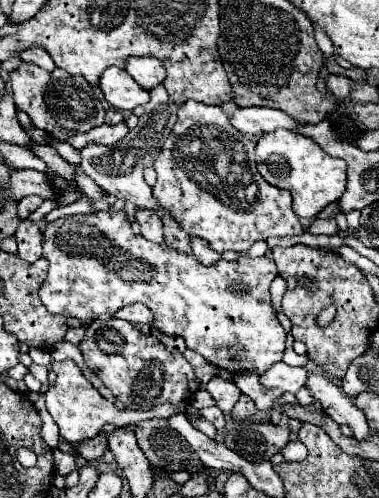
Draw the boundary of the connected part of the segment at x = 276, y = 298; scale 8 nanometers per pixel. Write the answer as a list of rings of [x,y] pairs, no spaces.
[[[276,276],[276,280],[272,282],[272,286],[270,286],[270,296],[272,296],[272,308],[274,308],[274,314],[278,314],[282,308],[282,304],[280,304],[280,300],[282,300],[282,294],[284,294],[284,290],[286,290],[286,282],[280,278],[280,276]]]

